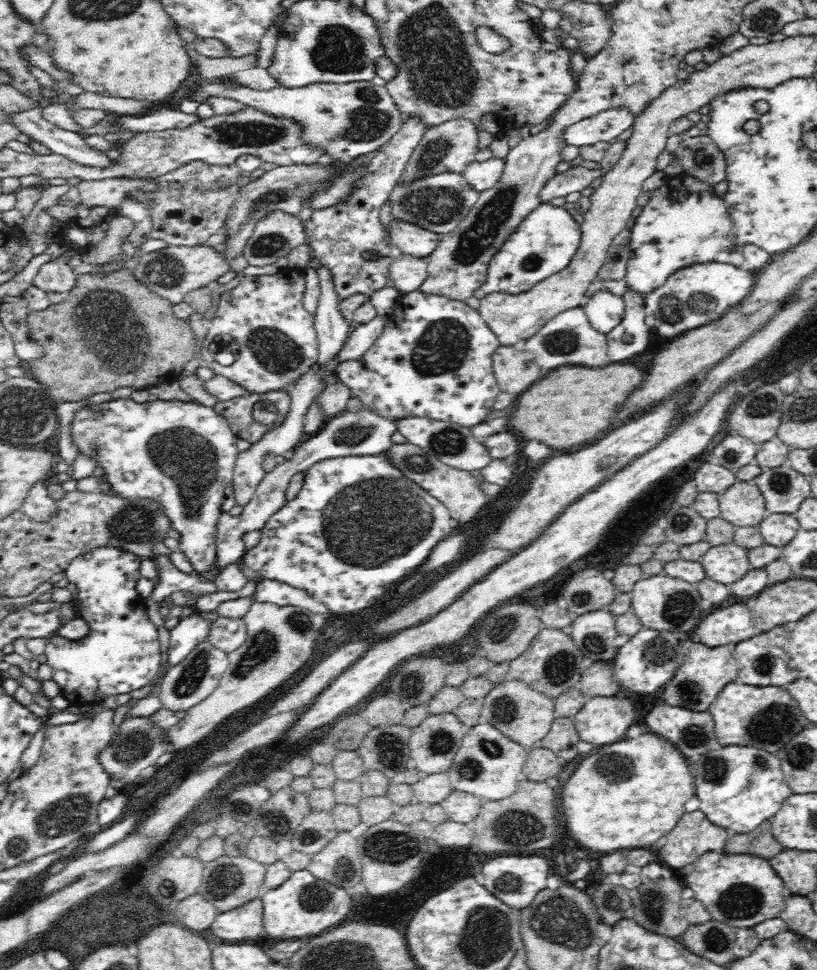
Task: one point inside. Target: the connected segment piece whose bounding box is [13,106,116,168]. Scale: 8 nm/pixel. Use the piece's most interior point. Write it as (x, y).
(71, 145)

